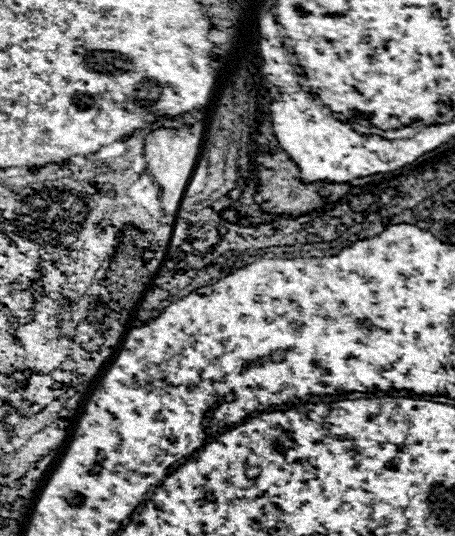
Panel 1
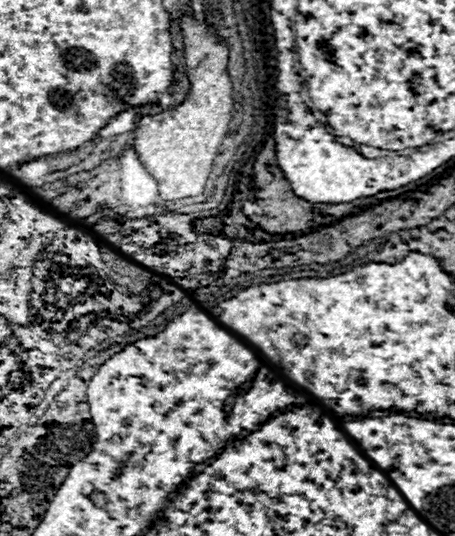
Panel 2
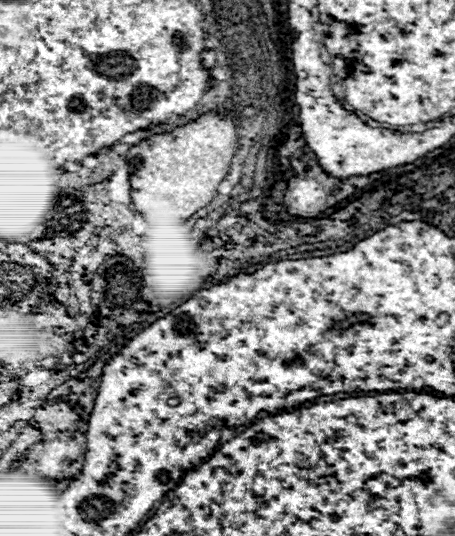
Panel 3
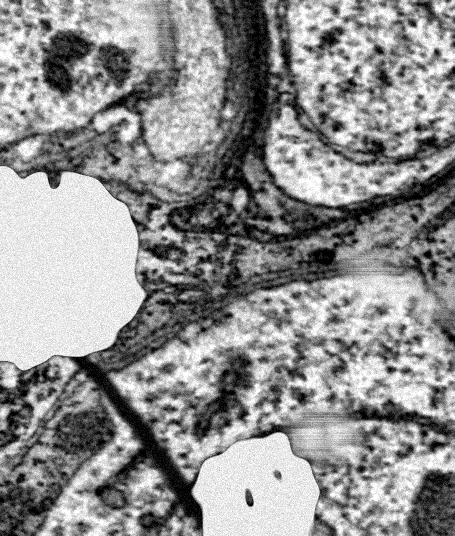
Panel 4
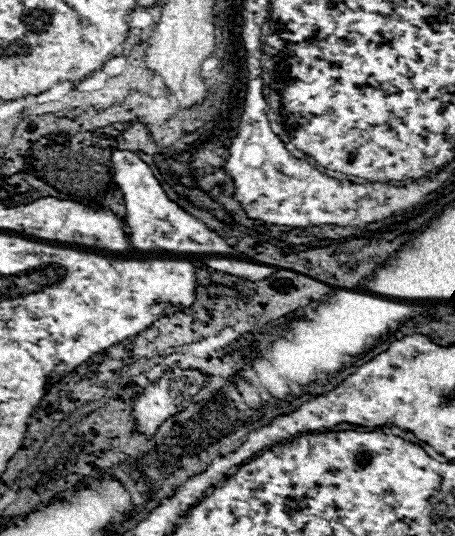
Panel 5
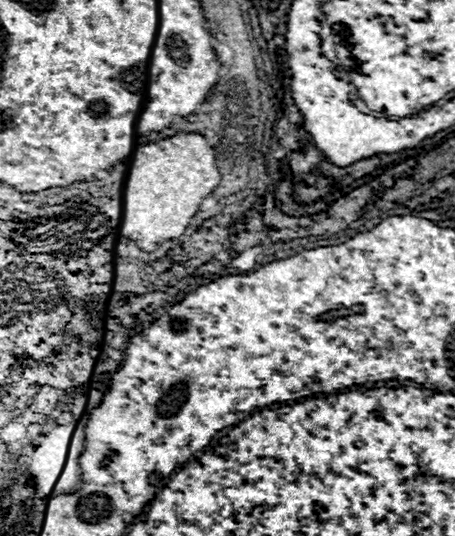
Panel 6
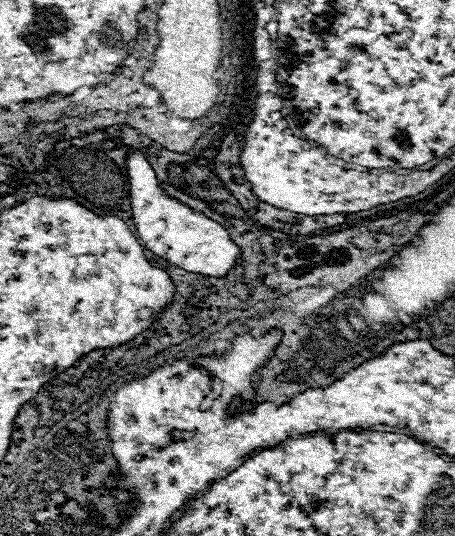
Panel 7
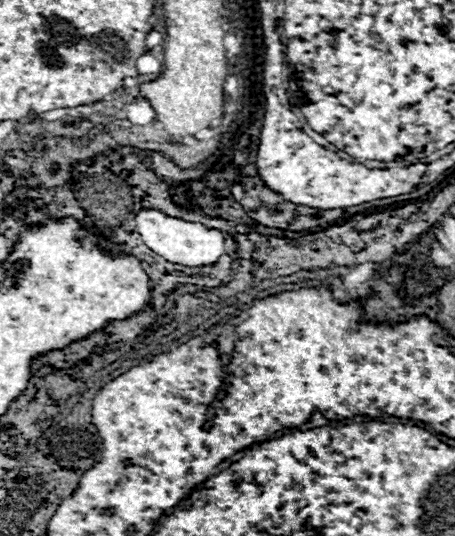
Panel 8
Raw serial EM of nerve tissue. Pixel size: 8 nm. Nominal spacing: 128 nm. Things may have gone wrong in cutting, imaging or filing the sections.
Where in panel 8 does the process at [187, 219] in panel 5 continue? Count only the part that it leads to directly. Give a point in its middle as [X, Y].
[193, 245]

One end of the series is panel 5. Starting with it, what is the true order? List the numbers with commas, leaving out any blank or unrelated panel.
5, 7, 8, 4, 2, 1, 3, 6

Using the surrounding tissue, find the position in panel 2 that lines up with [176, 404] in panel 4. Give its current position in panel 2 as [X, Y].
[197, 383]

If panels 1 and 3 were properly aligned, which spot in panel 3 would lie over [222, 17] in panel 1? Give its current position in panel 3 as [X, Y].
[196, 5]

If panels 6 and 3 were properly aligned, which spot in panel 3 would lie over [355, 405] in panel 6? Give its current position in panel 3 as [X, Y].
[362, 406]

